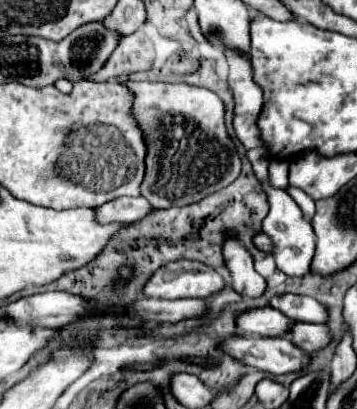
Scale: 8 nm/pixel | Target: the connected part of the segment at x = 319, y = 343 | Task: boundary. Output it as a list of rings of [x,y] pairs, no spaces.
[[[295,321],[295,327],[291,327],[291,341],[305,353],[313,353],[329,343],[329,331],[325,325]]]

